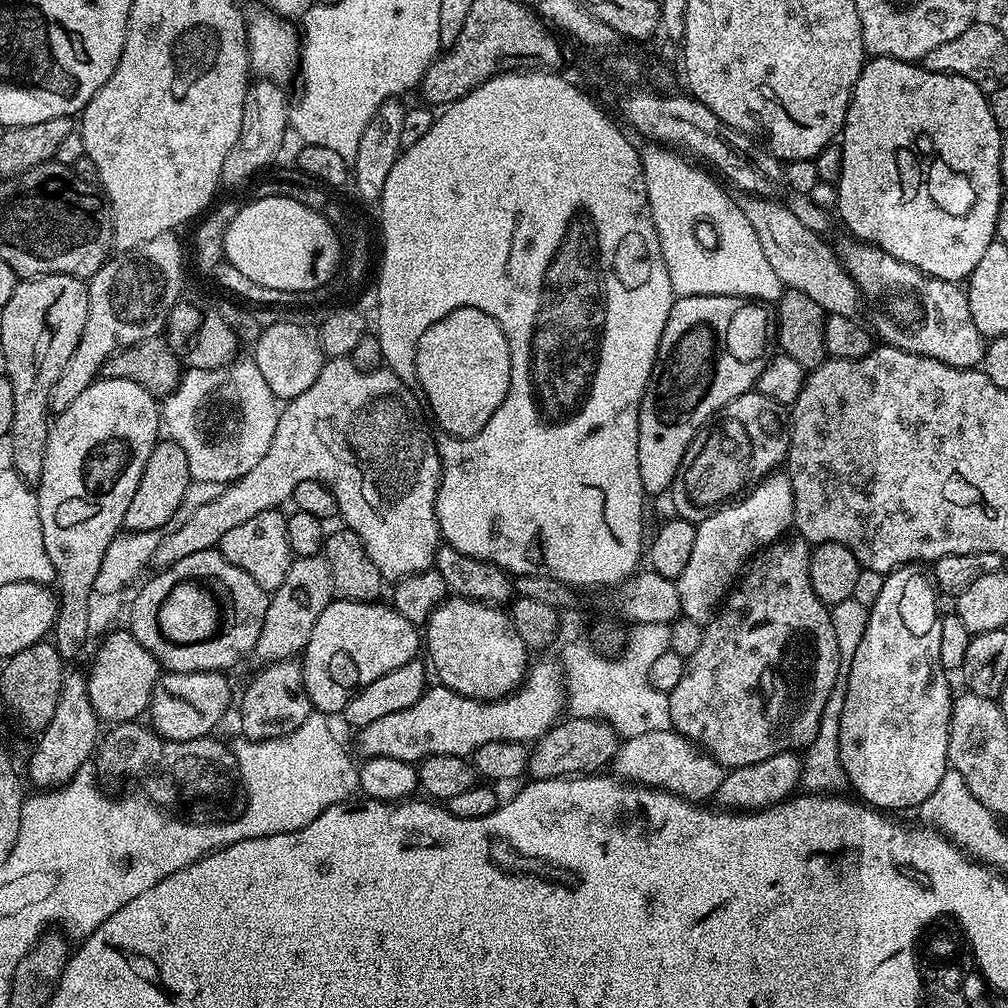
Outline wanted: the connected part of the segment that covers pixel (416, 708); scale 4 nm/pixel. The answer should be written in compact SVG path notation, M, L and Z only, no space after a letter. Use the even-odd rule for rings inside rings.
M533 659L523 684L516 691L501 696L499 700L475 700L443 686L429 687L422 694L422 698L414 702L414 706L406 710L398 710L398 714L386 714L386 718L378 718L370 722L370 726L359 729L355 733L356 748L364 758L377 756L378 758L398 758L409 762L419 762L434 754L454 754L468 758L473 752L486 746L486 742L505 740L522 745L535 742L559 724L565 712L566 677L563 667L557 661L555 664L552 660Z

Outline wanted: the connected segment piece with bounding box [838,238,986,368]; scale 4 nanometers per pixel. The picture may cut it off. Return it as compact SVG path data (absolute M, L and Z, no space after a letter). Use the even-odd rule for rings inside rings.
M847 239L840 248L838 244L840 263L856 284L866 312L868 308L871 331L879 339L881 336L885 345L934 358L955 368L983 365L986 337L974 326L968 297L959 283L928 276L872 244Z

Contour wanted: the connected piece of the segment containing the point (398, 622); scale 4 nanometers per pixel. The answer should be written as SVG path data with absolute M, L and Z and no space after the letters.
M332 599L318 614L302 653L304 685L313 709L325 714L343 713L350 697L374 682L374 678L382 678L382 674L390 674L390 670L417 659L422 636L416 632L417 625L402 618L387 603Z

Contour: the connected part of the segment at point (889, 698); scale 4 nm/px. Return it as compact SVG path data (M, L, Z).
M905 566L895 568L893 572L887 573L882 582L882 590L878 593L878 598L868 610L868 621L866 622L866 632L862 634L862 642L854 650L852 665L848 667L848 685L846 686L846 702L842 706L842 722L840 723L840 761L844 767L844 772L848 775L848 784L853 788L855 795L863 803L877 810L892 810L888 808L912 808L919 809L930 794L934 794L934 789L938 787L938 782L942 782L942 774L950 771L948 763L948 726L950 724L950 714L952 713L952 702L954 692L948 689L948 684L944 680L932 680L932 671L938 668L938 638L940 637L941 613L936 613L936 596L938 589L933 577L923 572L920 566Z

